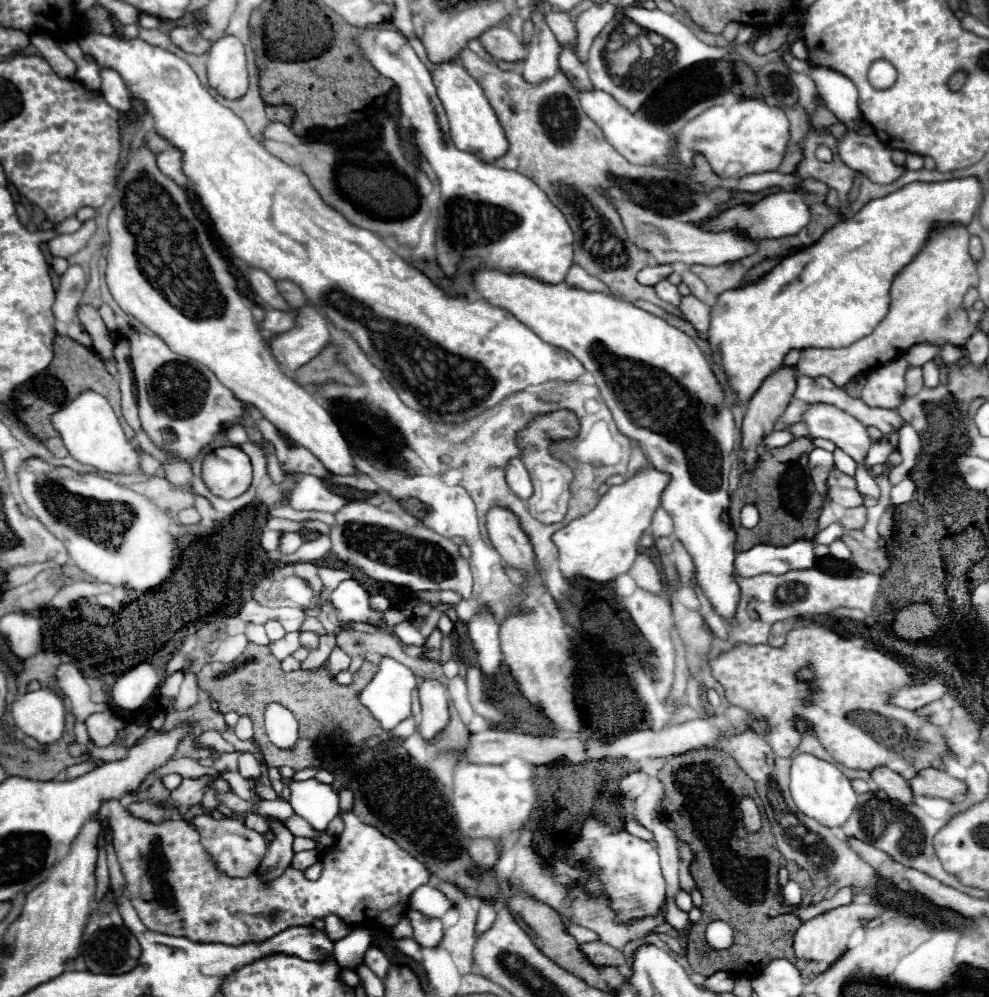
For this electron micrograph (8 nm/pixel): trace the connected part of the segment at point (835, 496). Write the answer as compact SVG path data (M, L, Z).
M833 470L829 476L829 498L843 508L855 508L863 504L863 496L859 494L855 480L839 470Z

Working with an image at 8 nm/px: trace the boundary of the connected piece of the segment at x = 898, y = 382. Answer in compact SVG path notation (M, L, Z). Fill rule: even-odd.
M891 360L867 376L861 400L871 408L893 408L897 410L905 398L905 362Z

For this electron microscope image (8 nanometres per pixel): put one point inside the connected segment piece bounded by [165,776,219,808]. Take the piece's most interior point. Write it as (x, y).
(191, 791)

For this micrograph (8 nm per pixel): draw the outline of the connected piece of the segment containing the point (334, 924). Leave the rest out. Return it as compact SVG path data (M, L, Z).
M329 915L324 918L325 931L333 942L349 934L351 928L335 915Z

